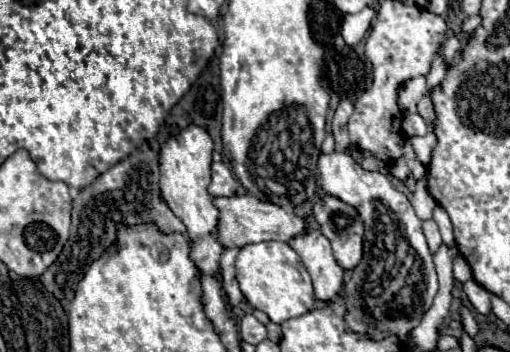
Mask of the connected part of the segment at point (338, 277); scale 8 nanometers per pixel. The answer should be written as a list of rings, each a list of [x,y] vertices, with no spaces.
[[[313,224],[313,226],[309,226],[307,232],[291,238],[289,246],[301,256],[303,266],[307,268],[307,272],[313,280],[315,298],[321,302],[335,300],[341,292],[345,272],[335,262],[331,244],[321,234],[321,230]]]

